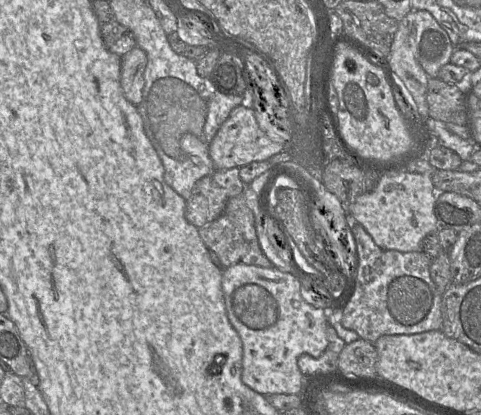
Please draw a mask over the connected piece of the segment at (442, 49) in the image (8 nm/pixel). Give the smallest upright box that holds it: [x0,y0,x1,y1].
[406,10,455,78]

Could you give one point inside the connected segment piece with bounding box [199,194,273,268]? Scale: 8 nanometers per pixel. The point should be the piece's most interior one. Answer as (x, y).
(232, 236)

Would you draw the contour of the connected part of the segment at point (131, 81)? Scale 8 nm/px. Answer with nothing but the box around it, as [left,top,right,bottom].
[120,47,147,106]

